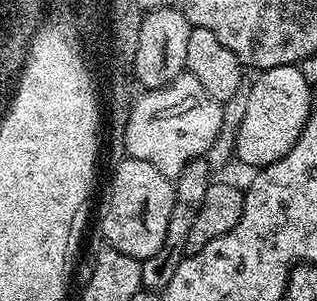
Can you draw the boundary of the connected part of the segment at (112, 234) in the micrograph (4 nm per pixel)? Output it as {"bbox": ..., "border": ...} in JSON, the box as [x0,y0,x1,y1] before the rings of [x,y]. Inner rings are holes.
{"bbox":[100,156,174,260],"border":[[[127,156],[121,157],[112,174],[112,187],[108,190],[108,203],[100,218],[103,241],[126,256],[141,260],[154,256],[166,240],[166,227],[170,225],[170,211],[174,208],[173,179],[162,176],[154,164]]]}

